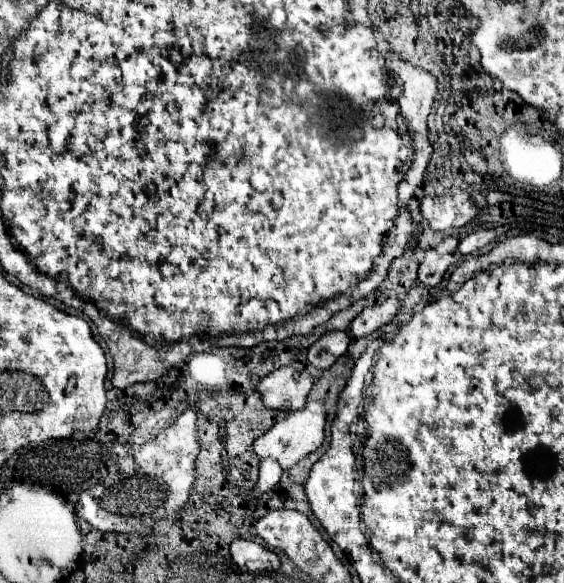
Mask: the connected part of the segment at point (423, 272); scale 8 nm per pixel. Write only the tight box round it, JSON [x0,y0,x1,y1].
[418,238,462,286]

